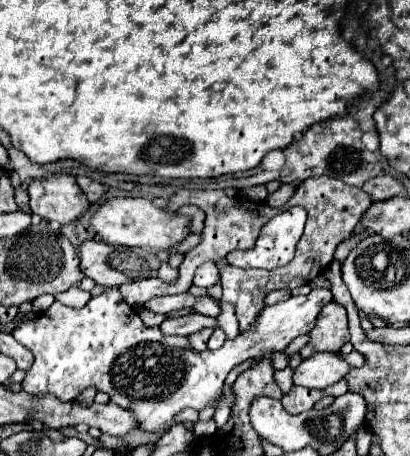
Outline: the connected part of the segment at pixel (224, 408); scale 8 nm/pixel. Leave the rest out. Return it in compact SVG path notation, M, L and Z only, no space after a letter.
M233 393L219 405L219 409L217 409L217 413L215 413L215 423L217 423L217 427L223 427L225 423L227 423L227 419L229 419L229 415L231 415L231 407L233 407Z

